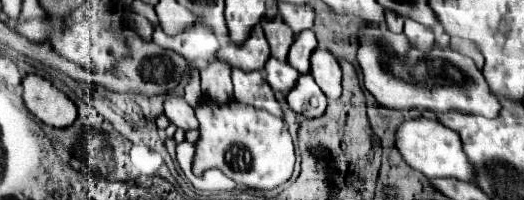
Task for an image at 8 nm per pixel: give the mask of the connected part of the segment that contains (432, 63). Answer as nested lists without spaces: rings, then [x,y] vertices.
[[[359,26],[357,44],[357,62],[363,72],[363,84],[385,108],[427,108],[433,112],[457,108],[459,112],[481,114],[485,118],[495,118],[499,114],[501,106],[491,96],[481,70],[471,58],[455,50],[435,46],[423,56],[421,50],[407,44],[405,34],[383,30],[383,26]]]

